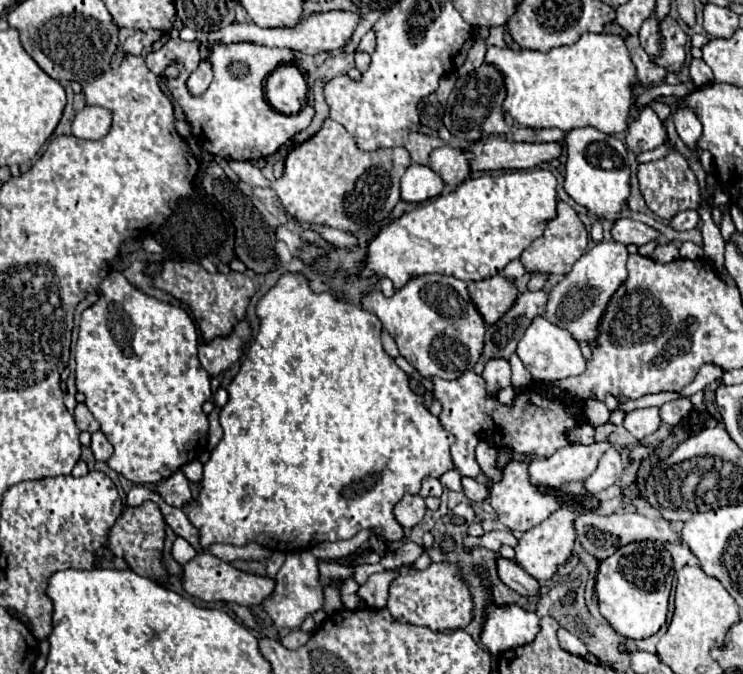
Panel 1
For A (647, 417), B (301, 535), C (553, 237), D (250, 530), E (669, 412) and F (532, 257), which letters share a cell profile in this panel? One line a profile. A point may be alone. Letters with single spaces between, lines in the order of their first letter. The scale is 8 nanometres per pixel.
A
B D
C F
E

